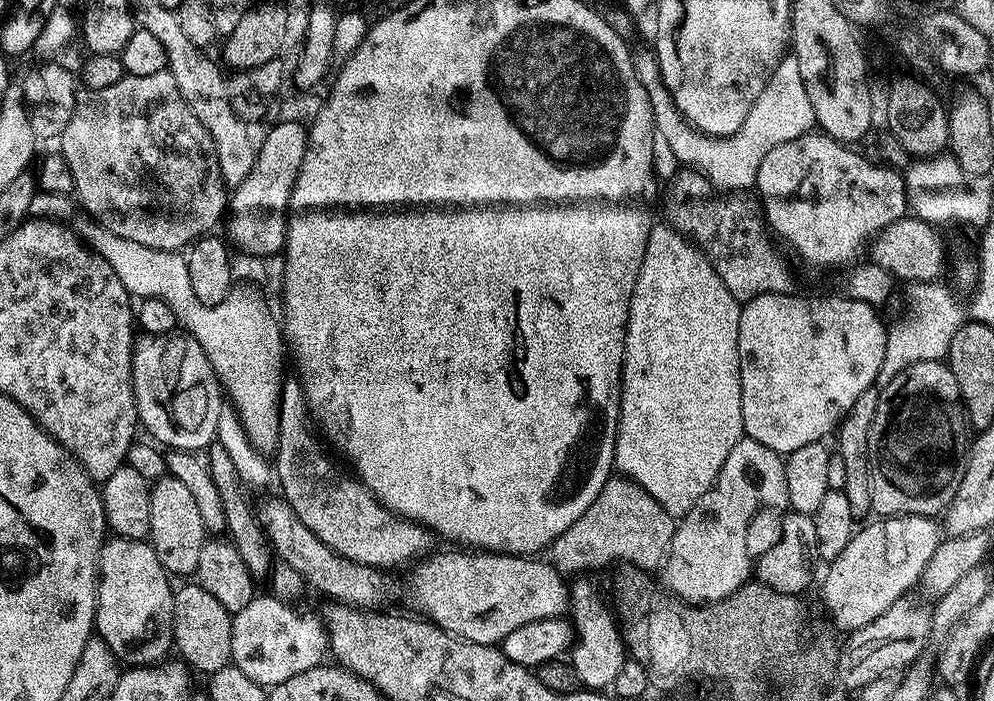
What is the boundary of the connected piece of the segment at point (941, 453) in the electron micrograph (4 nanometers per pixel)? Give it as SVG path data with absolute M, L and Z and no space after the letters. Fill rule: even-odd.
M927 360L906 366L906 370L879 389L879 394L878 410L874 410L874 422L870 426L872 512L880 518L935 517L943 513L954 498L970 455L970 425L964 415L964 404L960 401L958 382L947 363Z

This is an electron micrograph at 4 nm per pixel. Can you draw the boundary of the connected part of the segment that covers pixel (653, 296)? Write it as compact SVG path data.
M667 226L653 227L646 242L646 254L642 258L642 270L634 286L634 294L628 311L628 329L624 335L624 369L620 375L620 425L616 431L615 467L629 479L643 485L648 493L672 515L681 518L691 510L696 502L712 488L722 464L734 444L744 436L742 422L742 386L740 385L740 359L738 358L738 322L740 321L741 301L726 290L722 278L712 269L712 263L704 257L699 248L685 240L679 232Z

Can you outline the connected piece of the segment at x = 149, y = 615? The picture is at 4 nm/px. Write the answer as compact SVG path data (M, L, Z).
M117 535L111 539L105 539L96 554L95 635L104 640L117 661L125 665L143 666L163 661L168 648L170 652L173 647L173 581L147 539L128 540Z

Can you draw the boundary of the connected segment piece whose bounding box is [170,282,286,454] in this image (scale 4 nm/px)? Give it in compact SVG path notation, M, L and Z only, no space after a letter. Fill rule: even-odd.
M240 282L233 286L218 302L218 306L204 307L194 296L180 296L180 300L172 300L170 310L174 310L177 321L182 325L183 331L202 346L206 358L212 367L213 377L218 381L223 395L230 403L231 411L236 413L237 419L244 427L244 434L249 443L261 454L277 451L282 440L280 426L280 397L284 395L286 381L284 381L284 360L286 364L286 346L282 341L282 328L272 317L268 304L264 301L262 293L256 289L252 282Z

